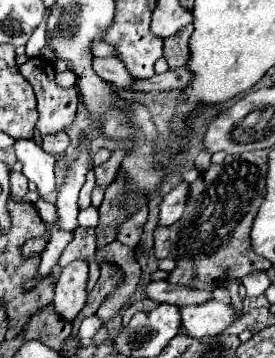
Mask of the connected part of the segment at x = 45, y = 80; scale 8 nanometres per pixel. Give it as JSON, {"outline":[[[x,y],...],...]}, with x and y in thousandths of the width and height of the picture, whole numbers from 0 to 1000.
{"outline":[[[145,159],[102,165],[73,204],[109,226],[138,277],[138,338],[131,366],[153,377],[240,372],[269,344],[284,310],[284,254],[225,249],[196,226],[196,182]]]}

